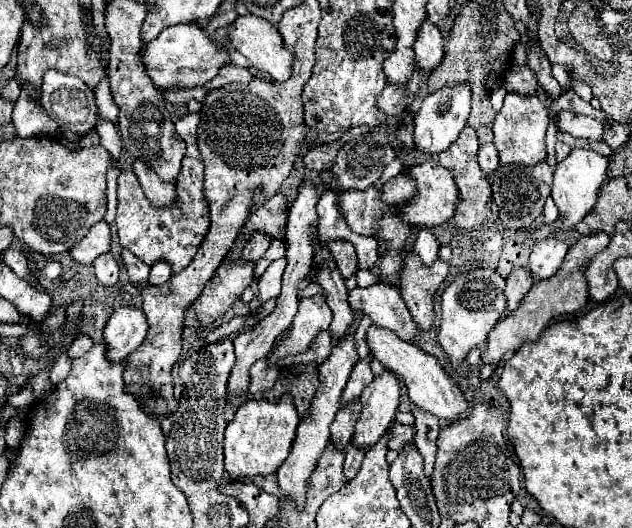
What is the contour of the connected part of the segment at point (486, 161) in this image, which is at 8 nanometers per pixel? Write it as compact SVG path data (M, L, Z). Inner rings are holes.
M482 144L480 152L478 152L478 164L484 172L484 176L492 176L492 172L498 166L498 152L494 148L494 144Z

